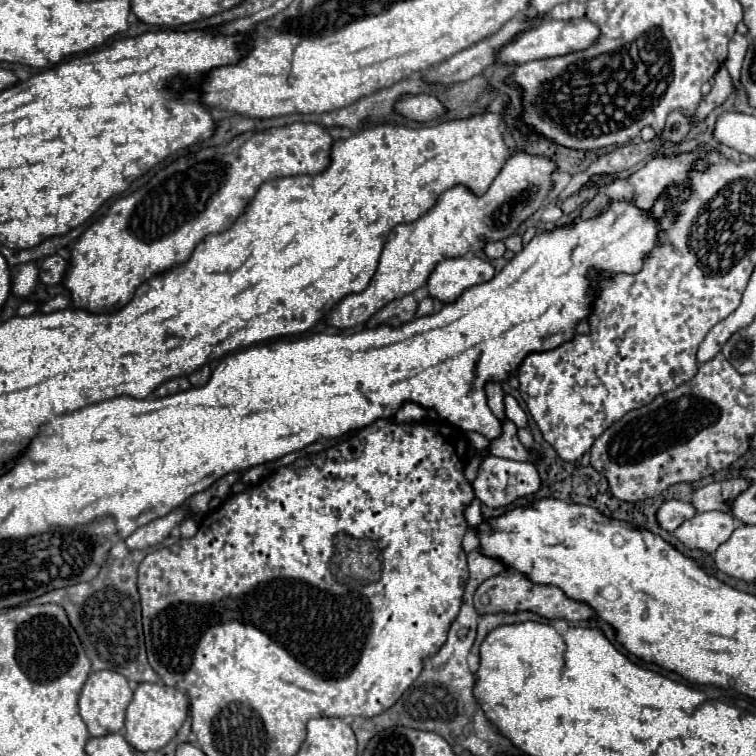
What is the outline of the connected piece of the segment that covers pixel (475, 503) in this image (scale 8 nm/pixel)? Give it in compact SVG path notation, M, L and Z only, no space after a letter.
M473 499L473 501L467 505L467 509L465 509L465 519L467 519L467 523L469 523L471 529L483 521L479 507L481 507L481 501L479 501L479 499Z

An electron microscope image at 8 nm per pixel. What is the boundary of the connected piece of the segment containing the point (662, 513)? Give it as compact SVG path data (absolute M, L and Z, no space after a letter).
M665 501L659 511L657 511L657 521L663 529L667 531L675 531L683 521L691 519L693 515L697 515L697 511L693 511L693 505L687 501Z

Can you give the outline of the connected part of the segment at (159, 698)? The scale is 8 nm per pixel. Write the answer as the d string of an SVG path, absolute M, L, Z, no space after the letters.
M141 683L135 689L133 701L127 707L125 739L137 751L143 751L143 753L157 751L177 735L183 721L187 719L187 713L189 713L189 701L179 689L167 687L163 683Z

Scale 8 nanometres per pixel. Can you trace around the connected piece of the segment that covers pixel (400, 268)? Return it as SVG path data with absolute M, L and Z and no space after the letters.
M513 153L483 197L473 195L463 185L447 189L443 195L439 195L437 205L423 217L391 229L387 243L381 251L379 267L369 287L363 293L347 295L345 299L341 299L335 309L327 313L325 323L337 329L363 325L393 299L405 297L415 289L427 285L429 275L433 273L437 263L449 257L463 257L469 251L479 253L487 243L507 239L529 215L533 215L539 207L547 203L549 191L553 187L553 171L555 163L545 157Z

